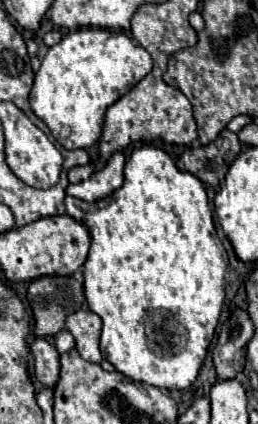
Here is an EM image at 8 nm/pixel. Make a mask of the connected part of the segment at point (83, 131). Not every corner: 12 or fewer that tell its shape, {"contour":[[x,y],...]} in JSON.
{"contour":[[105,28],[69,32],[35,74],[31,108],[67,148],[153,68]]}

